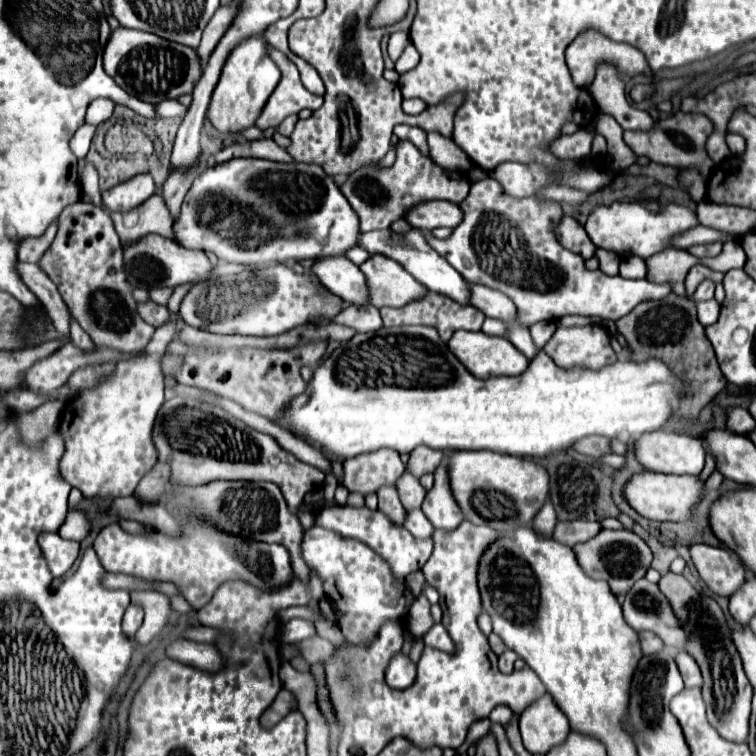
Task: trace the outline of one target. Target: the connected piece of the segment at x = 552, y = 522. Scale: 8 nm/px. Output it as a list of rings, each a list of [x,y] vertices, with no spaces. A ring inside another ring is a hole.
[[[546,500],[546,504],[542,506],[542,510],[536,514],[536,518],[534,518],[534,522],[532,522],[532,528],[534,528],[540,536],[550,538],[554,526],[556,526],[556,512],[554,512],[550,500]]]

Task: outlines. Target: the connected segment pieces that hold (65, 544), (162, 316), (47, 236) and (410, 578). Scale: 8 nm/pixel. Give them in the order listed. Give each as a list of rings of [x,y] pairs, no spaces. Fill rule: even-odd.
[[[42,532],[38,536],[38,544],[44,552],[44,558],[48,562],[50,572],[56,578],[64,576],[80,554],[80,544],[60,538],[58,532]]]
[[[138,302],[136,304],[136,310],[138,310],[138,314],[140,314],[140,318],[144,320],[144,322],[148,322],[148,324],[152,324],[154,328],[156,326],[162,326],[166,320],[168,320],[168,310],[166,310],[166,306],[160,306],[160,304],[154,304],[154,302]]]
[[[54,222],[50,228],[47,228],[42,236],[20,240],[20,242],[18,242],[18,250],[16,250],[18,260],[38,262],[40,256],[50,248],[50,244],[52,244],[52,240],[54,240],[54,234],[56,234],[56,222]]]
[[[418,570],[418,572],[412,572],[412,574],[406,576],[406,584],[408,584],[408,588],[412,590],[414,596],[420,596],[420,590],[422,590],[424,582],[426,582],[426,580],[424,580],[424,576],[422,576],[420,570]]]

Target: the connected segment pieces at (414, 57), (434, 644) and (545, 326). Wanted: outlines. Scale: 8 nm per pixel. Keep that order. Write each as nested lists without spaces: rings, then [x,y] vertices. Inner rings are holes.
[[[408,44],[406,50],[402,52],[402,56],[396,60],[396,72],[398,72],[398,74],[404,74],[404,72],[412,70],[412,68],[418,64],[418,60],[420,60],[418,50],[416,50],[412,44]]]
[[[436,624],[430,628],[430,632],[422,638],[426,646],[430,648],[436,648],[436,650],[441,650],[444,652],[454,652],[454,646],[450,642],[450,636],[446,632],[446,628],[442,624]]]
[[[538,322],[538,324],[532,324],[532,326],[530,326],[532,342],[534,342],[538,348],[544,348],[544,344],[550,340],[550,336],[554,334],[554,330],[556,330],[556,324],[554,324],[554,322]]]

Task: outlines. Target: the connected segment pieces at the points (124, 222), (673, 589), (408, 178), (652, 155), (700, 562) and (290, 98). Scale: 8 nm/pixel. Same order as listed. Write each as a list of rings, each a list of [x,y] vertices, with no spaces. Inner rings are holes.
[[[156,192],[140,206],[128,210],[128,212],[110,212],[106,210],[116,224],[116,232],[122,242],[138,240],[138,236],[146,236],[150,232],[162,234],[166,238],[174,240],[172,234],[172,214],[164,202],[164,196]]]
[[[668,572],[660,580],[660,590],[670,600],[678,620],[684,624],[684,630],[688,632],[688,654],[698,662],[704,678],[702,696],[708,708],[708,722],[724,740],[730,742],[746,742],[748,738],[748,718],[750,718],[750,700],[752,700],[752,686],[742,670],[740,656],[736,652],[736,646],[730,638],[730,628],[726,624],[726,618],[716,604],[714,598],[706,594],[698,594],[690,582],[684,576],[678,576],[674,572]]]
[[[402,140],[398,142],[396,162],[390,168],[366,164],[348,176],[340,190],[360,216],[360,230],[370,232],[388,228],[394,220],[402,218],[412,204],[424,200],[450,200],[454,204],[460,204],[468,196],[468,178],[462,172],[440,168],[430,158],[424,158],[412,142]],[[360,188],[366,188],[370,192],[360,192]]]
[[[676,112],[670,118],[656,120],[650,130],[628,130],[624,132],[624,142],[634,150],[638,156],[646,156],[650,162],[658,162],[674,168],[698,166],[704,176],[710,174],[714,162],[706,154],[706,132],[714,132],[714,124],[700,114],[684,114]]]
[[[694,544],[690,546],[690,556],[700,578],[718,596],[730,598],[746,580],[746,572],[740,560],[736,560],[736,556],[724,548]]]
[[[266,44],[266,46],[268,46],[270,58],[276,62],[276,66],[282,72],[282,78],[280,78],[280,84],[276,86],[276,92],[272,92],[270,100],[266,102],[260,118],[256,120],[256,126],[260,130],[278,128],[278,124],[286,116],[298,114],[304,108],[318,110],[322,106],[322,96],[316,96],[304,88],[300,74],[298,74],[298,68],[286,58],[286,54],[278,52],[270,44]]]

